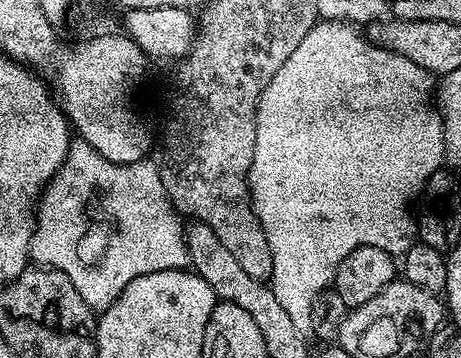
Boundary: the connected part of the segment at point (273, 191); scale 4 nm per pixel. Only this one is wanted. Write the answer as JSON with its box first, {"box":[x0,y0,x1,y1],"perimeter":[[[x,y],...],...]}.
{"box":[250,19,445,334],"perimeter":[[[321,19],[310,30],[310,34],[306,34],[306,38],[302,38],[302,42],[298,42],[298,46],[294,50],[294,54],[290,54],[290,58],[286,58],[286,62],[282,62],[282,66],[278,66],[278,74],[274,74],[274,78],[270,78],[270,82],[266,86],[266,90],[262,90],[262,98],[258,102],[258,110],[256,111],[256,141],[254,142],[254,162],[252,163],[252,175],[250,177],[250,187],[252,190],[252,205],[256,210],[257,216],[265,225],[270,226],[270,243],[272,246],[272,275],[270,277],[270,287],[274,298],[278,298],[278,302],[282,302],[282,310],[286,310],[286,314],[290,314],[294,324],[298,326],[298,330],[305,334],[311,333],[314,328],[314,309],[317,307],[318,301],[324,295],[328,284],[337,279],[340,271],[340,265],[349,259],[357,250],[365,246],[382,246],[387,252],[395,253],[396,248],[404,250],[409,247],[412,235],[416,232],[416,220],[412,217],[412,203],[420,196],[420,191],[425,187],[429,187],[430,181],[435,176],[436,171],[445,163],[444,154],[444,117],[438,107],[437,101],[434,99],[434,88],[432,92],[433,73],[427,72],[422,66],[418,66],[418,62],[410,62],[410,58],[406,58],[402,54],[392,52],[388,48],[383,48],[380,44],[373,42],[357,25],[351,22],[340,20]]]}

